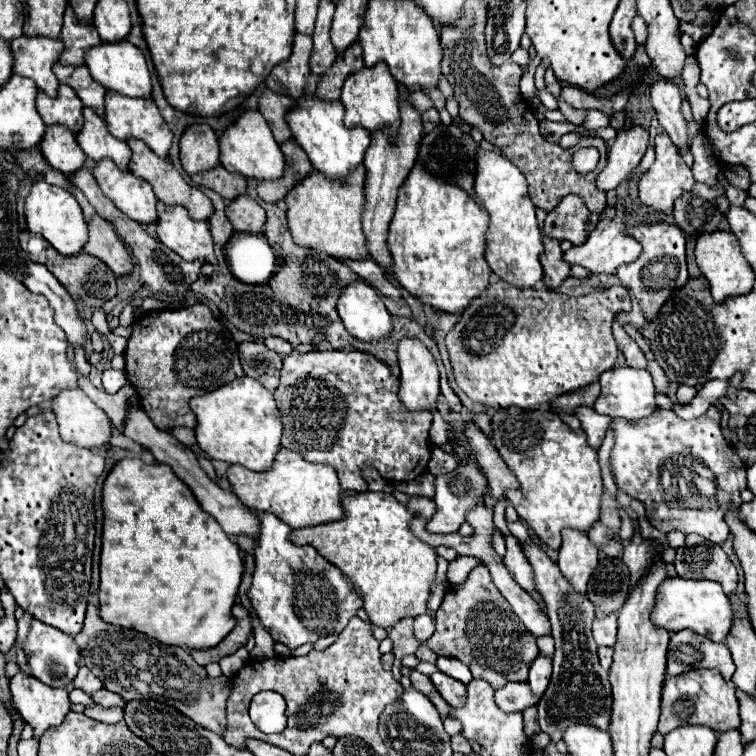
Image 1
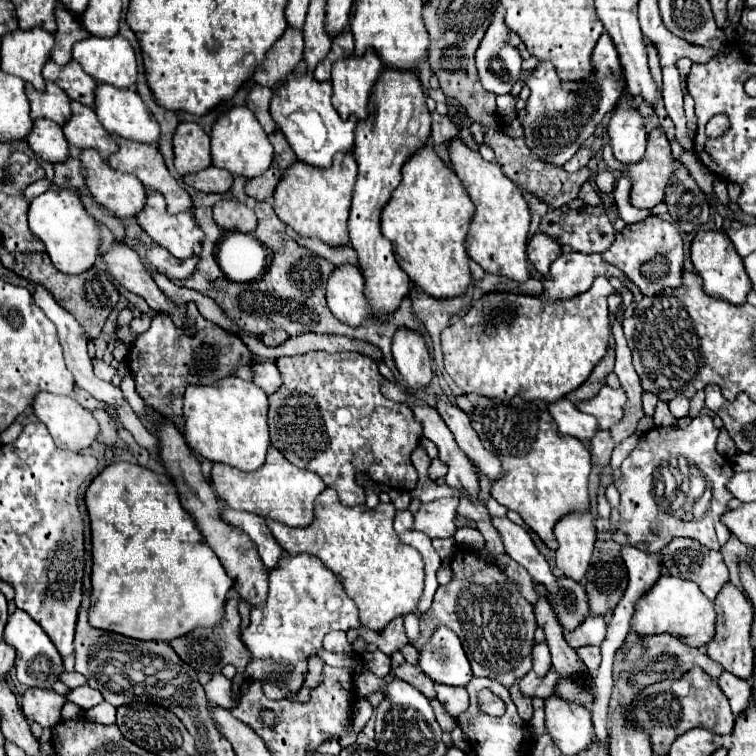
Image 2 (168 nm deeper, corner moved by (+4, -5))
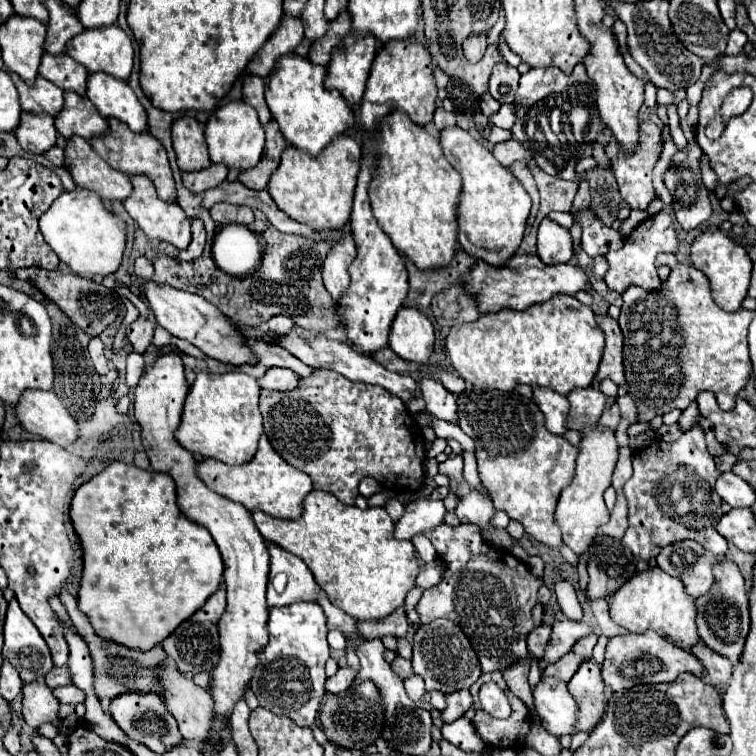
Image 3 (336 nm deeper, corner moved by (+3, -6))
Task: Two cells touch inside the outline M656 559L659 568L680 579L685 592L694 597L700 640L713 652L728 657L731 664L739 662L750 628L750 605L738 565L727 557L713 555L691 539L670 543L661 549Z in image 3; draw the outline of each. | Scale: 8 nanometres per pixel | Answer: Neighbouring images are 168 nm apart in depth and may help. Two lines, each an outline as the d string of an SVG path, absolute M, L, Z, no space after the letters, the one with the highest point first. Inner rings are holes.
M691 539L670 543L656 557L659 568L680 579L685 592L694 599L712 589L712 567L718 558Z
M719 557L712 567L714 582L712 589L695 599L697 607L696 627L702 642L713 649L713 652L728 657L731 664L741 658L745 640L750 628L750 605L745 581L738 565L727 557Z

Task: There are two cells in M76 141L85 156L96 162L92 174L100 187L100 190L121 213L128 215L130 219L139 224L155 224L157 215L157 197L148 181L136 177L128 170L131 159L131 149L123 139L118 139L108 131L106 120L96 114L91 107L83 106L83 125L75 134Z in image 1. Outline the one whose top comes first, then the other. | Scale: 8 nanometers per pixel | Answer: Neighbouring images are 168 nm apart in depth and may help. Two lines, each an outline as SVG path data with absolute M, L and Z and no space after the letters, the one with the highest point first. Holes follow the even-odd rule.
M83 106L83 125L75 134L76 141L85 156L95 162L110 158L120 170L128 170L131 149L123 139L118 139L108 131L106 120L96 114L91 107Z
M110 158L96 162L92 174L100 190L121 213L139 224L155 224L157 197L148 181L129 170L120 170Z

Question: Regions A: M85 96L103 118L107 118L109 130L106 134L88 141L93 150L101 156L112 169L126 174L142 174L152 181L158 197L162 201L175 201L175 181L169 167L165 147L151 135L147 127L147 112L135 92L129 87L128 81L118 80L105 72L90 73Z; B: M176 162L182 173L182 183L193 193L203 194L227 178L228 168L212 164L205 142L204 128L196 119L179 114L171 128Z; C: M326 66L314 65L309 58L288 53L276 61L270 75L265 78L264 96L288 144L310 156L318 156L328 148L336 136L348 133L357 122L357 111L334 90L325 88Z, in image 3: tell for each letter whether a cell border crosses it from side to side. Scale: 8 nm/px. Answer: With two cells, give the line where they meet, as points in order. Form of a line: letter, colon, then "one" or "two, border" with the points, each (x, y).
A: two, border (107, 118), (114, 117), (121, 120), (134, 132), (145, 130)
B: two, border (212, 164), (199, 170), (183, 172)
C: one

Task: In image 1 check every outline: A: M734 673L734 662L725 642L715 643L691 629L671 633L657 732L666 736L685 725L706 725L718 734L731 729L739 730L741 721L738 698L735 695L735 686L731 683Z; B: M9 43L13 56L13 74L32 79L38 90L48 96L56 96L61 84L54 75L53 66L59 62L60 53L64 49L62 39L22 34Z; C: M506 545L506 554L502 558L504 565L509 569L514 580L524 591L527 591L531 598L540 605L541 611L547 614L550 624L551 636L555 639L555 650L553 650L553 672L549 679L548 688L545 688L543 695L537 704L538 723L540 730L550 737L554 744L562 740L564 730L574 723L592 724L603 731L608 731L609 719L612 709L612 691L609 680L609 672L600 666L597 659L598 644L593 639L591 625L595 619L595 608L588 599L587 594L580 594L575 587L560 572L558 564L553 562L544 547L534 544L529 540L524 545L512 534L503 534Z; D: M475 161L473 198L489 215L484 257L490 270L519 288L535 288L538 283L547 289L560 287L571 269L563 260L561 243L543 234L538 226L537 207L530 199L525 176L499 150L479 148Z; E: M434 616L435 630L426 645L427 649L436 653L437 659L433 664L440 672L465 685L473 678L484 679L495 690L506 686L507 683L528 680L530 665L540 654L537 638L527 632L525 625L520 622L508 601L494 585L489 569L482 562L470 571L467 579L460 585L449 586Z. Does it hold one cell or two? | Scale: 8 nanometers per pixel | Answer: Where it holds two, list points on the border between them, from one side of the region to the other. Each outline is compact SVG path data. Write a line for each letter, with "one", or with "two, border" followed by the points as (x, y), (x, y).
A: two, border (667, 676), (677, 675), (691, 668), (715, 668), (730, 683)
B: one
C: two, border (523, 545), (523, 554), (532, 569), (535, 587), (542, 597), (546, 612)
D: two, border (543, 234), (541, 237), (542, 249), (539, 254), (539, 262), (543, 270), (542, 282)
E: two, border (437, 656), (444, 654), (459, 658), (469, 668), (473, 677)

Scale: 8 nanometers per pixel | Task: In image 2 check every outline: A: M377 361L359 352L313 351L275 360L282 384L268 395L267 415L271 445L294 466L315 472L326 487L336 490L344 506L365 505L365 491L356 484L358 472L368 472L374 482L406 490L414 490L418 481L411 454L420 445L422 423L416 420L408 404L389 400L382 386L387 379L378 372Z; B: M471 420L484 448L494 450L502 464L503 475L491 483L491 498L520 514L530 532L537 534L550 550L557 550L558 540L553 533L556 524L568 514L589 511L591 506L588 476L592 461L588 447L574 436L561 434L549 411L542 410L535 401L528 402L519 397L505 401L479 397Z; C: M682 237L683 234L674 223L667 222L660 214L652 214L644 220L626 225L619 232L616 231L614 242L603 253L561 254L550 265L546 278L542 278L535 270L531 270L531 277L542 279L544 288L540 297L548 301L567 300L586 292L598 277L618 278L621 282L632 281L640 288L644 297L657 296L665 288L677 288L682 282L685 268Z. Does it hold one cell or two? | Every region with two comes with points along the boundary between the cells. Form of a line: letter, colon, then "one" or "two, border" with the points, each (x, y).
A: one
B: one
C: two, border (603, 253), (602, 257), (609, 263), (614, 264), (629, 280)

